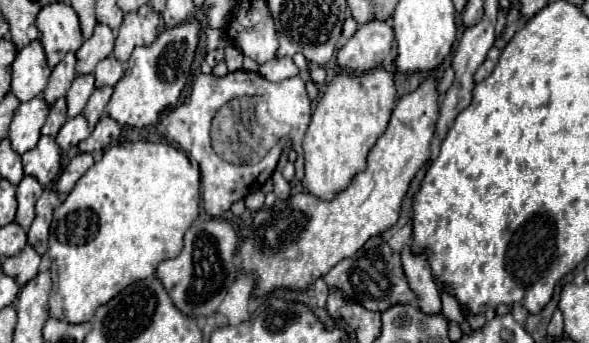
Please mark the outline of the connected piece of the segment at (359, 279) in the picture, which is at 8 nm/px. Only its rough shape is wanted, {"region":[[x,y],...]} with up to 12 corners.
{"region":[[373,236],[323,280],[373,312],[411,304],[399,254]]}

